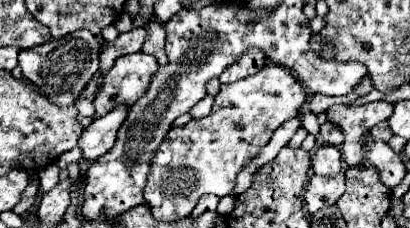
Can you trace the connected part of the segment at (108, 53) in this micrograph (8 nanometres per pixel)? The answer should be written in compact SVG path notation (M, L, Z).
M141 27L141 29L133 29L133 31L129 31L129 33L119 35L117 39L109 41L109 43L103 47L101 57L99 57L99 59L101 59L101 73L99 73L99 77L97 77L97 91L101 89L103 77L109 73L109 69L113 67L113 63L115 63L119 57L123 57L123 55L141 51L141 45L143 45L145 37L147 37L145 27Z

